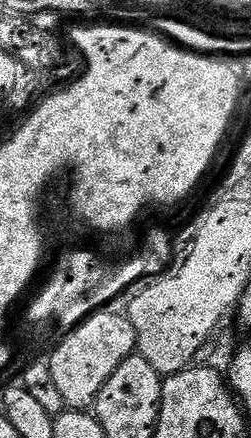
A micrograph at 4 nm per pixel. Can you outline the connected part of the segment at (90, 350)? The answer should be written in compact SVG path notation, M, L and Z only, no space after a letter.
M97 311L84 318L72 331L66 332L61 341L61 346L54 351L53 357L48 358L51 367L51 379L55 379L55 387L59 387L59 395L63 395L66 406L70 410L88 410L94 404L107 379L115 375L115 367L123 363L123 359L134 356L137 348L137 332L131 327L128 316L117 313L105 313L109 311Z

